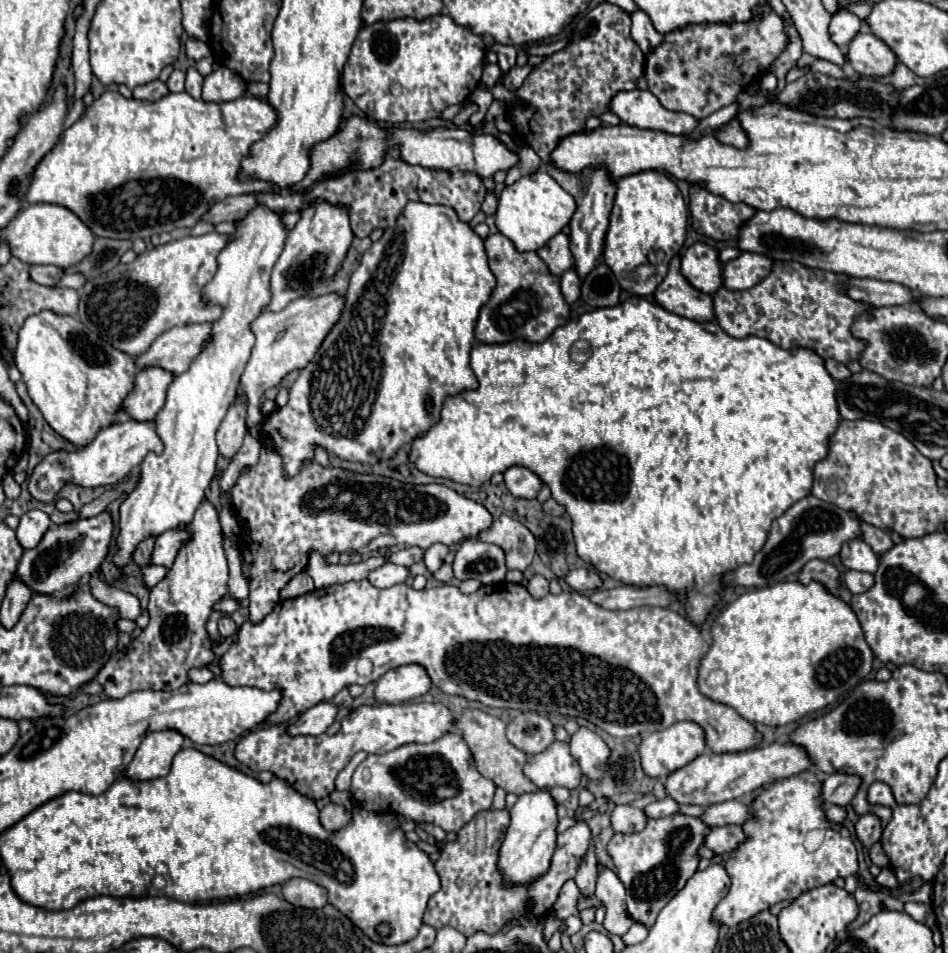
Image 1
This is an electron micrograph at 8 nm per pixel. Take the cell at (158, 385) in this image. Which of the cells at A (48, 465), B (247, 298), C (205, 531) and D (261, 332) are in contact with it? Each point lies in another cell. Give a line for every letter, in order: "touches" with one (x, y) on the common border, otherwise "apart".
A: touches (137, 420)
B: touches (165, 399)
C: apart
D: apart

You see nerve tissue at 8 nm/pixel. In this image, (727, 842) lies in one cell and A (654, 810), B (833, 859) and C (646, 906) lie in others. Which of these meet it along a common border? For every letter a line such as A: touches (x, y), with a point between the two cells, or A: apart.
A: apart
B: touches (738, 842)
C: touches (704, 835)

